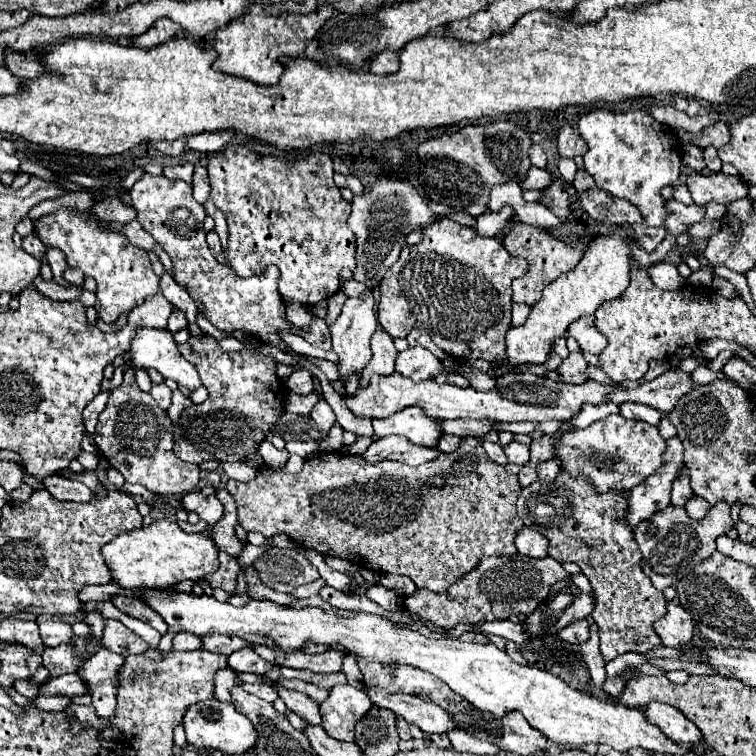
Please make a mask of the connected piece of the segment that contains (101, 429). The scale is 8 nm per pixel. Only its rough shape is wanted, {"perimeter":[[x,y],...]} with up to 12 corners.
{"perimeter":[[137,389],[111,391],[95,443],[127,483],[185,495],[199,467],[173,453],[171,419]]}

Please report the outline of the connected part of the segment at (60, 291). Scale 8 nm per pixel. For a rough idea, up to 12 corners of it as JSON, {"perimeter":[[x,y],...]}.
{"perimeter":[[35,277],[33,285],[55,301],[75,301],[81,287]]}

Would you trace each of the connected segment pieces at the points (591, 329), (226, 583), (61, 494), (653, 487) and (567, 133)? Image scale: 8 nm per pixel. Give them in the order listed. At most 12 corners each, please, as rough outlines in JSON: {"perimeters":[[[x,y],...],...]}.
{"perimeters":[[[595,315],[581,317],[567,333],[581,351],[601,355],[607,337],[595,329]],[[219,551],[219,569],[203,577],[213,589],[233,595],[241,573],[237,557]],[[49,475],[43,485],[59,501],[87,503],[93,491],[79,481]],[[677,435],[667,439],[663,469],[629,491],[627,523],[669,505],[683,465]],[[569,125],[559,129],[557,149],[565,157],[585,155],[587,143]]]}

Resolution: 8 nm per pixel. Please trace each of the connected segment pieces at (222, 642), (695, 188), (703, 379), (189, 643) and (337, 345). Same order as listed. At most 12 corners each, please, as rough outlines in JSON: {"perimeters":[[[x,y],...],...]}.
{"perimeters":[[[213,633],[203,639],[209,653],[231,655],[249,645],[239,637],[223,637]],[[691,173],[687,189],[697,205],[747,197],[741,177]],[[705,365],[693,373],[695,383],[711,383],[727,379],[721,371],[711,371]],[[193,633],[173,637],[175,651],[201,649],[201,639]],[[375,297],[343,303],[331,325],[341,383],[371,357]]]}

